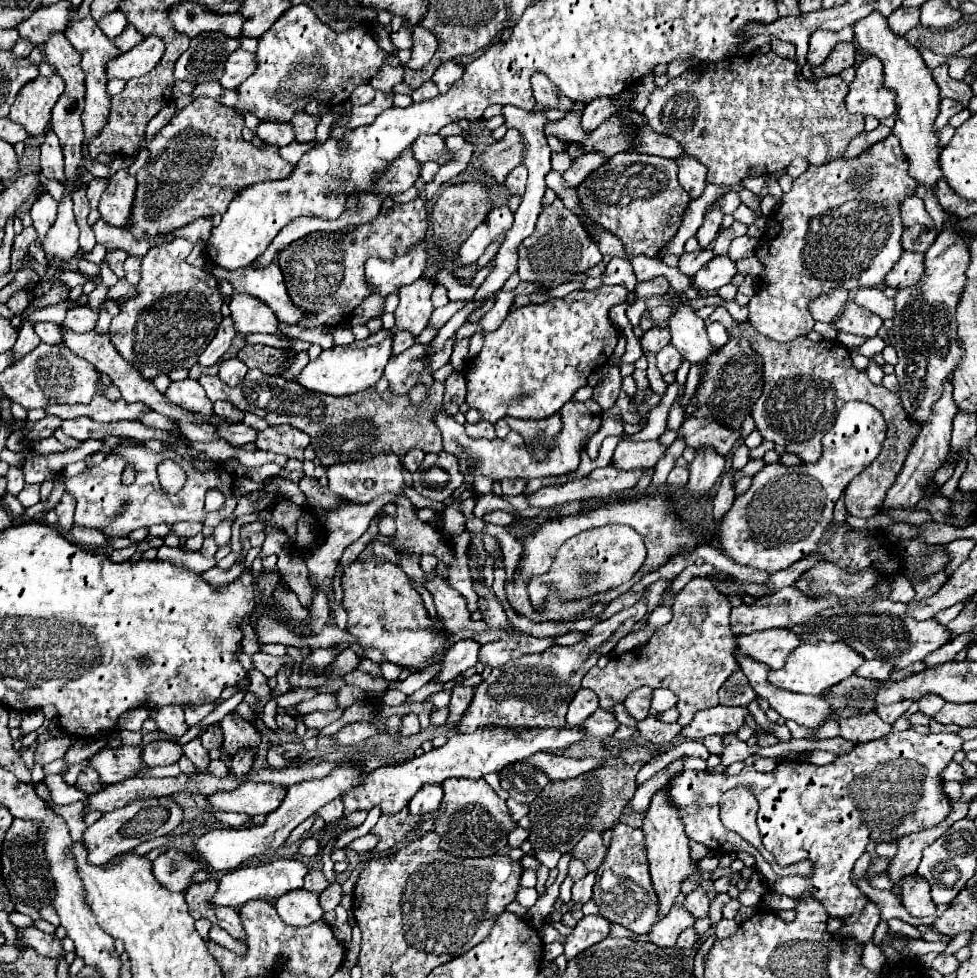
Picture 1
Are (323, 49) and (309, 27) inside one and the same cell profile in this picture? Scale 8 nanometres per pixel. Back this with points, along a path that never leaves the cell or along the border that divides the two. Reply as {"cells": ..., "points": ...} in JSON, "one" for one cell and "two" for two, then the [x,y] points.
{"cells":"one","points":[[314,38]]}

